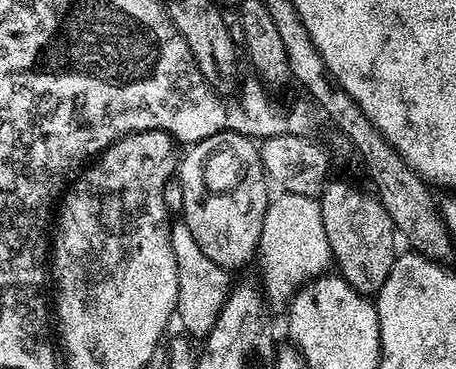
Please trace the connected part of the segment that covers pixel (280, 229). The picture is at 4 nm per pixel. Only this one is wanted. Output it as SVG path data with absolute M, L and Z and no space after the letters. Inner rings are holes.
M288 193L278 196L278 199L276 196L269 200L269 208L263 217L261 242L257 245L257 255L261 259L260 286L270 308L284 308L296 288L318 275L326 274L333 263L333 253L323 227L318 200Z

